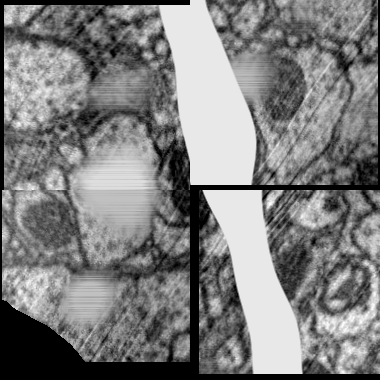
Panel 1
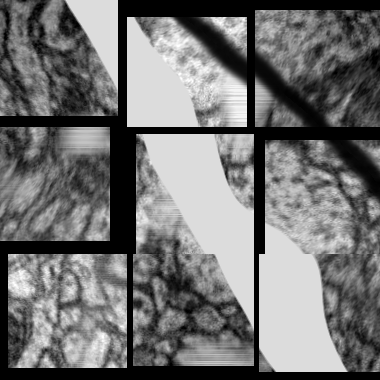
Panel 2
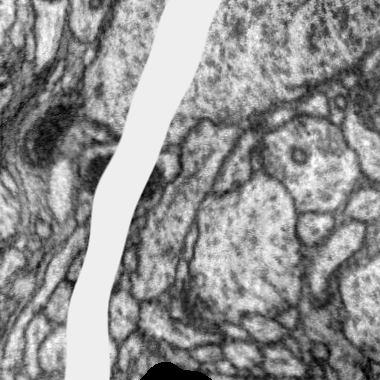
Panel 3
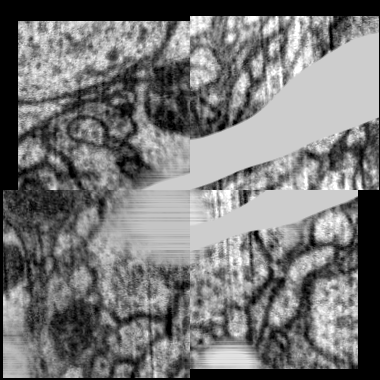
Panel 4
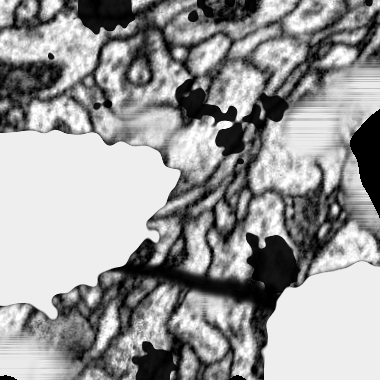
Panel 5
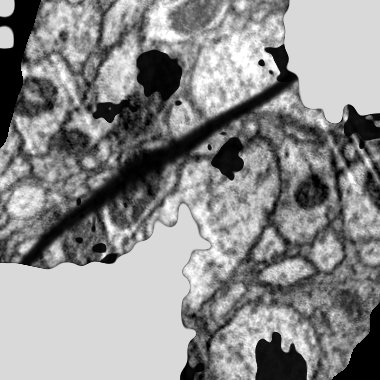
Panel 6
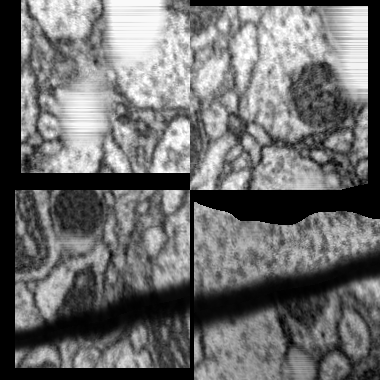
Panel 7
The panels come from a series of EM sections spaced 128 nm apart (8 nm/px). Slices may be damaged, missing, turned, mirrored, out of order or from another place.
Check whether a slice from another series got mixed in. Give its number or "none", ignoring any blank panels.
5

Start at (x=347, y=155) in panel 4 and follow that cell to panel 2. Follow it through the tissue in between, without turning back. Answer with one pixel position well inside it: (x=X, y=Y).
(x=96, y=354)

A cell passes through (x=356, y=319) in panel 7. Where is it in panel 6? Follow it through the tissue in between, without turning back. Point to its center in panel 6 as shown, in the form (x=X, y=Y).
(x=328, y=252)

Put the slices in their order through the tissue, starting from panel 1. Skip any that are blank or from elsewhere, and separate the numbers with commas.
1, 7, 6, 2, 3, 4

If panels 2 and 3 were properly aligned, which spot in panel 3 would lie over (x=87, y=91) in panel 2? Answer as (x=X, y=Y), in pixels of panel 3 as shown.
(x=86, y=94)

